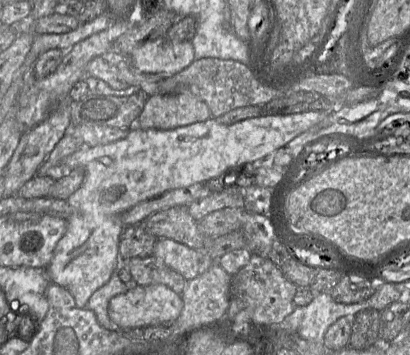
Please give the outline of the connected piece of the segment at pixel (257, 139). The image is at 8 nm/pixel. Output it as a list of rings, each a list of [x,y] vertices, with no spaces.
[[[307,111],[291,115],[261,115],[231,125],[221,124],[216,118],[210,117],[206,121],[171,130],[132,127],[122,140],[77,150],[65,158],[62,165],[48,171],[48,176],[54,180],[69,175],[73,170],[83,170],[85,175],[81,187],[67,199],[73,207],[73,213],[67,220],[67,230],[57,243],[52,261],[47,267],[51,282],[67,289],[78,307],[86,308],[92,294],[109,281],[115,270],[119,270],[119,242],[124,230],[121,215],[125,211],[169,190],[204,183],[219,177],[230,168],[244,167],[263,159],[322,121],[327,113]]]

